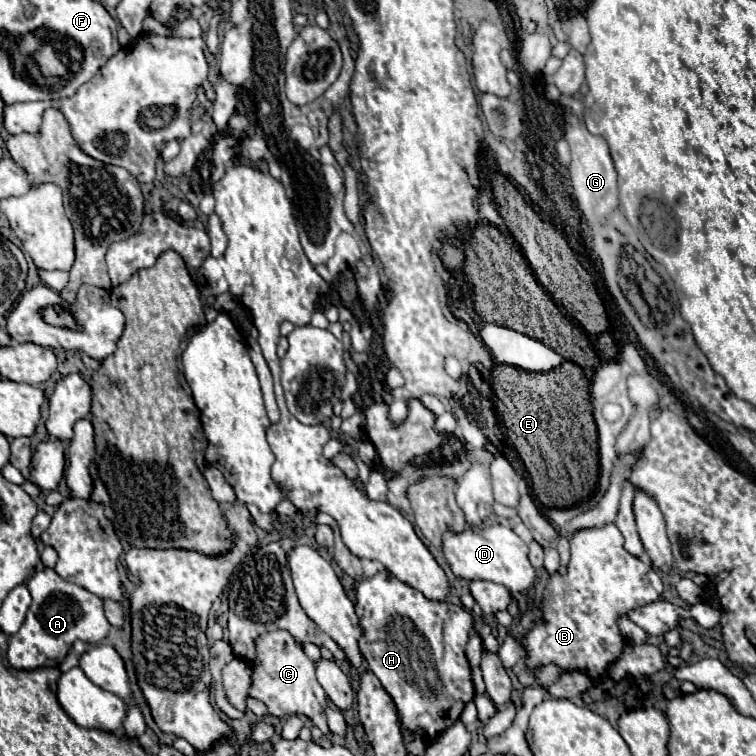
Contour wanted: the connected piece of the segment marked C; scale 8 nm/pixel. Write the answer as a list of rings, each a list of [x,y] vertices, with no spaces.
[[[266,631],[264,635],[258,635],[254,639],[254,647],[256,647],[256,659],[250,661],[250,665],[252,665],[250,695],[260,699],[268,707],[268,713],[274,717],[286,719],[290,715],[306,715],[322,733],[328,733],[328,725],[326,725],[326,719],[322,713],[322,709],[326,707],[326,693],[320,687],[320,683],[316,681],[314,663],[304,655],[304,651],[296,643],[296,639],[292,639],[292,635],[288,635],[288,631]]]

